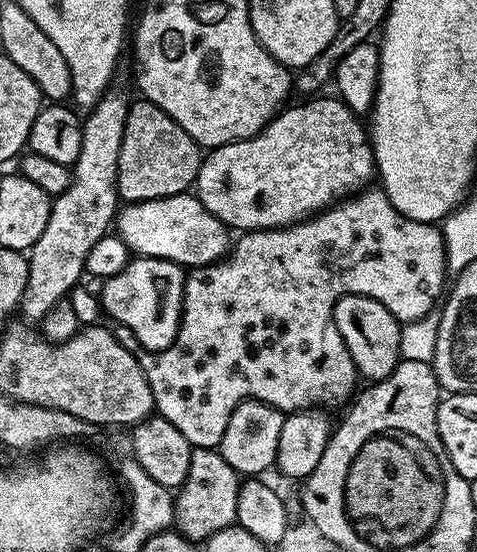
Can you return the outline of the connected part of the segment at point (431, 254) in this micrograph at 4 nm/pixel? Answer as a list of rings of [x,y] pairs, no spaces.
[[[367,187],[362,192],[354,194],[353,197],[348,197],[345,201],[322,210],[321,213],[315,213],[313,217],[305,221],[298,221],[295,225],[286,225],[283,229],[251,229],[243,232],[239,237],[242,238],[239,241],[237,238],[233,242],[232,248],[222,260],[191,268],[186,273],[182,322],[176,339],[164,351],[153,353],[141,348],[136,335],[132,335],[128,327],[115,324],[112,329],[114,338],[128,352],[133,353],[134,358],[140,363],[152,387],[157,416],[168,419],[168,423],[172,423],[172,427],[176,427],[176,431],[180,431],[180,435],[184,435],[184,439],[188,439],[191,447],[196,449],[218,448],[220,439],[224,435],[224,427],[228,427],[228,419],[232,419],[232,411],[236,411],[236,407],[242,401],[262,401],[273,409],[281,409],[283,414],[289,415],[299,409],[321,406],[321,401],[342,401],[355,392],[356,370],[352,363],[352,355],[348,355],[348,347],[334,322],[334,308],[344,295],[364,295],[376,299],[376,303],[384,303],[384,307],[392,311],[392,315],[399,323],[405,323],[431,316],[439,308],[444,297],[444,290],[448,285],[446,238],[443,237],[441,228],[428,221],[408,219],[403,213],[396,211],[396,207],[392,207],[388,195],[381,187]]]

